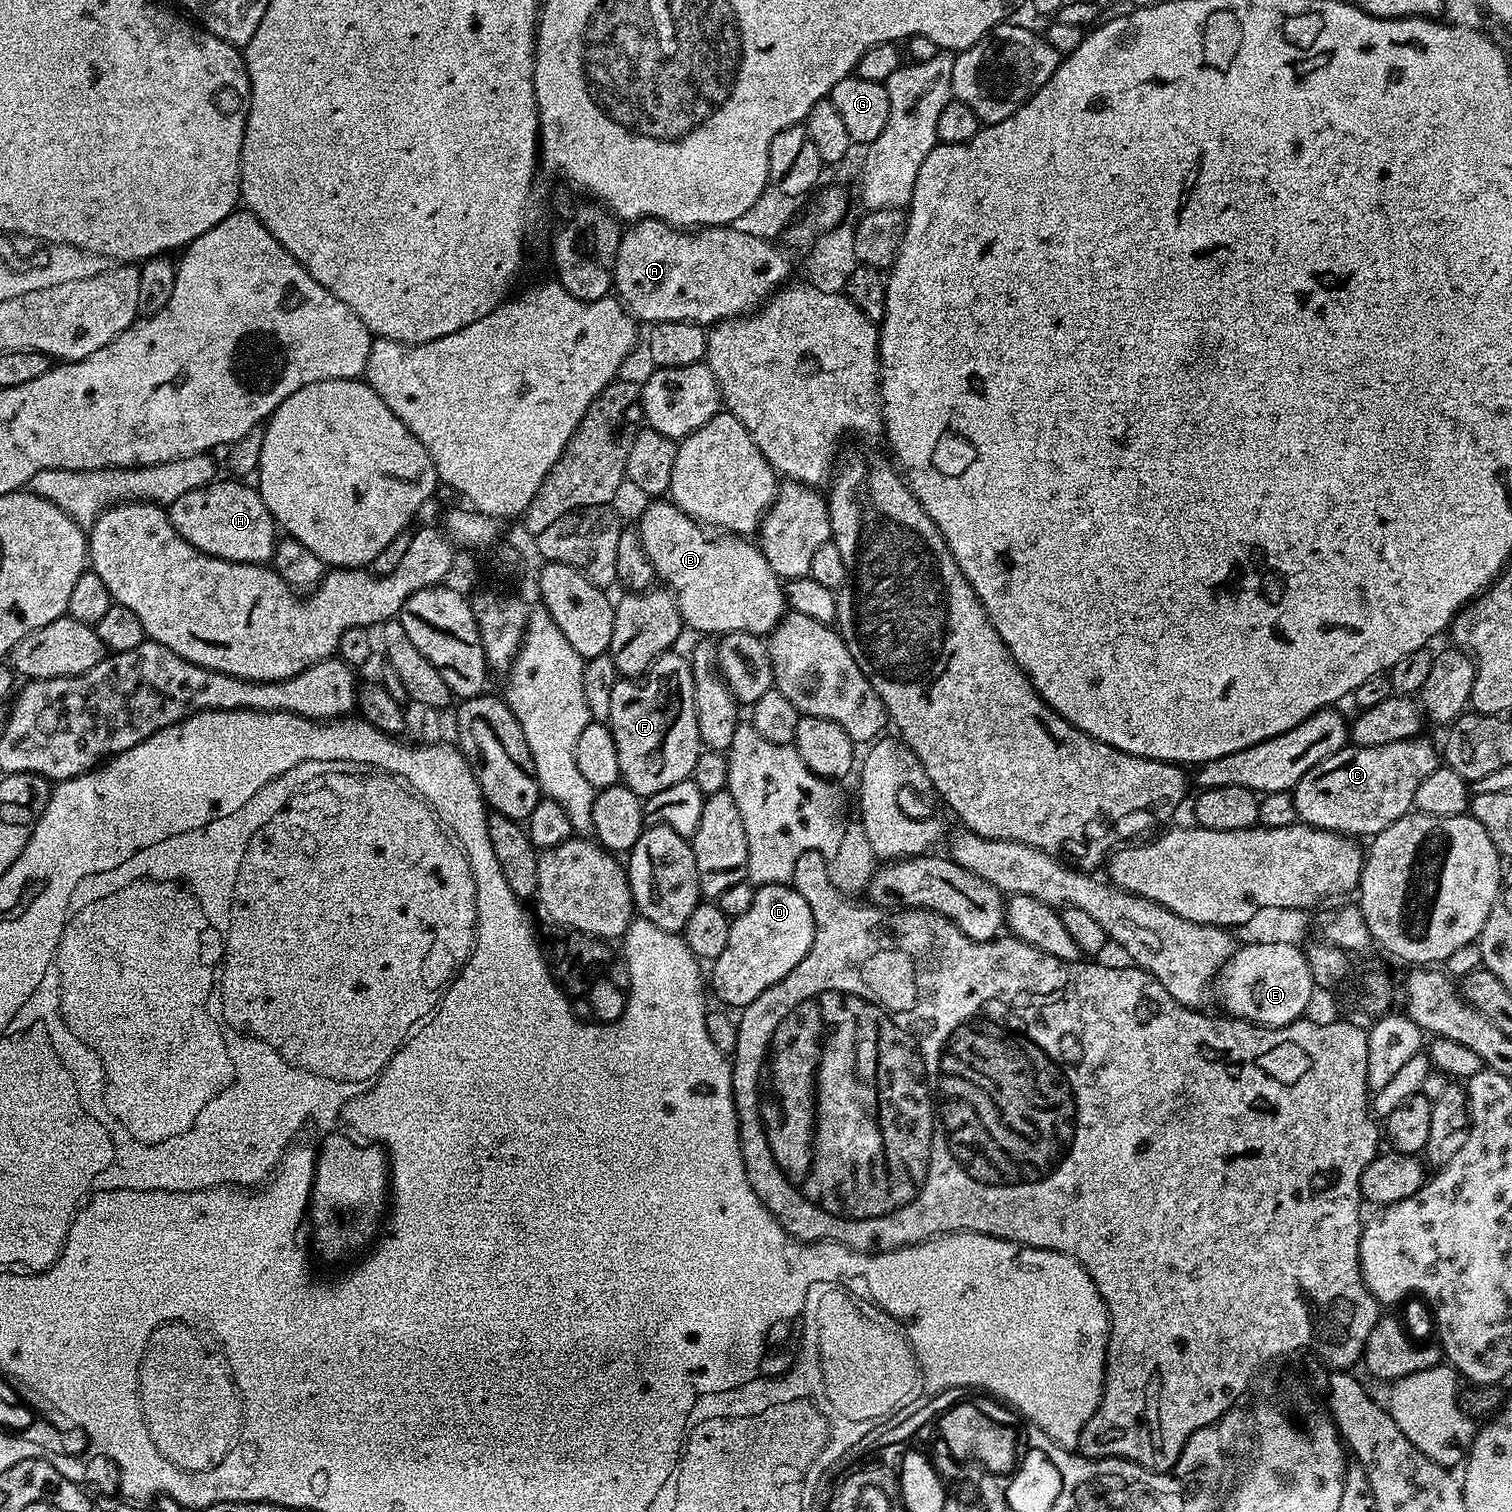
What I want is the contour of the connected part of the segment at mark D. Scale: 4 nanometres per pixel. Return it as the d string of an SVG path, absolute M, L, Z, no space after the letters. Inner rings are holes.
M791 883L759 885L754 902L750 902L750 910L732 920L726 950L722 950L722 954L718 954L711 965L711 991L713 988L717 998L729 1004L724 1006L742 1010L754 1002L758 994L782 982L782 978L786 978L786 974L790 974L790 970L794 970L794 966L806 958L814 942L815 929L814 914L810 914L806 898L802 898L802 894L798 894Z

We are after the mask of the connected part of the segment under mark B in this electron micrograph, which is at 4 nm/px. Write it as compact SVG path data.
M652 502L640 516L638 531L640 541L657 577L666 585L667 591L676 598L680 619L688 624L696 634L727 634L729 632L749 632L761 638L779 624L786 614L784 602L784 584L779 576L770 570L770 562L760 553L751 539L741 538L735 534L709 534L695 520L686 515L671 502Z

